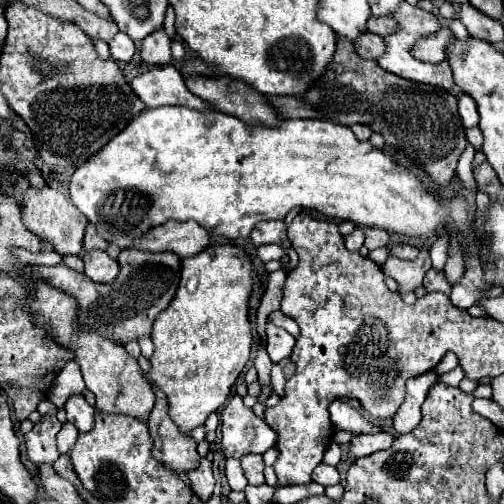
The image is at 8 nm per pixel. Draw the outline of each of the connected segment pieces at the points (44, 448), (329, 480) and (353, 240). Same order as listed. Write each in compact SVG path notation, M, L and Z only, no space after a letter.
M46 414L24 436L28 458L34 464L54 464L60 458L60 452L56 448L56 434L58 434L60 428L62 428L60 420L56 416Z
M320 462L314 472L312 472L312 480L322 484L322 486L332 486L332 484L338 484L340 482L340 476L338 476L338 470L334 466L328 466L324 462Z
M356 228L352 234L346 236L346 248L348 250L358 250L364 244L364 232L360 228Z

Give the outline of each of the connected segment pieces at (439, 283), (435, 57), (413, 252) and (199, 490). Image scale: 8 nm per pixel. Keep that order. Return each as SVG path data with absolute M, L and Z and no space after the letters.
M428 270L428 274L424 276L424 286L426 286L428 292L444 292L446 296L448 296L450 290L452 290L452 286L448 284L448 280L446 280L446 276L444 276L442 270L440 270L440 272Z
M440 28L436 34L430 34L428 38L420 38L416 46L412 46L412 56L420 58L424 62L444 62L446 60L446 42L450 42L454 34L448 28Z
M396 244L396 246L388 248L388 254L402 258L402 260L414 260L418 256L418 248L414 248L410 244Z
M202 458L200 466L192 472L188 472L188 480L190 480L190 488L192 488L194 496L198 500L208 500L214 492L214 476L212 476L212 468L210 468L210 460Z

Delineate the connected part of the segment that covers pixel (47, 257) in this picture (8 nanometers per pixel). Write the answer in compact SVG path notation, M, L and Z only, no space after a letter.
M20 250L18 256L28 260L28 262L38 262L38 264L44 264L44 266L58 266L62 262L62 256L56 254L54 250L44 250L44 254L42 252L40 254L30 254L26 250Z

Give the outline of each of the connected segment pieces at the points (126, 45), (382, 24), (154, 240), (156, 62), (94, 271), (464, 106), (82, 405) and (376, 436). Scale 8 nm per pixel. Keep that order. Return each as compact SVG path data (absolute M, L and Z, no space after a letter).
M118 32L118 34L112 38L112 42L108 42L108 44L110 44L112 58L114 58L116 62L124 62L124 64L128 64L128 62L132 60L132 56L136 54L136 46L134 46L134 42L132 42L126 34L122 34L122 32Z
M370 16L368 18L368 30L378 34L378 36L388 36L388 34L392 34L396 30L396 22L390 16L388 18L374 18L374 16Z
M194 220L164 222L148 230L144 238L136 238L132 248L148 252L176 252L178 258L188 258L202 252L208 246L208 240L210 232L206 234L206 230Z
M164 30L154 32L152 36L142 40L142 50L140 50L140 58L142 58L142 66L162 66L172 62L172 52L170 52L170 40L166 36Z
M90 250L82 254L84 274L94 282L112 282L118 274L118 262L104 250Z
M460 94L458 98L458 112L462 116L462 122L466 128L474 128L478 126L478 110L474 100L468 94Z
M82 394L70 396L68 402L64 404L64 408L66 408L66 412L68 412L68 422L72 422L80 432L92 430L96 408L90 406Z
M372 432L372 434L360 434L350 442L350 456L360 458L360 456L370 456L378 450L390 448L394 442L394 436L390 432Z

